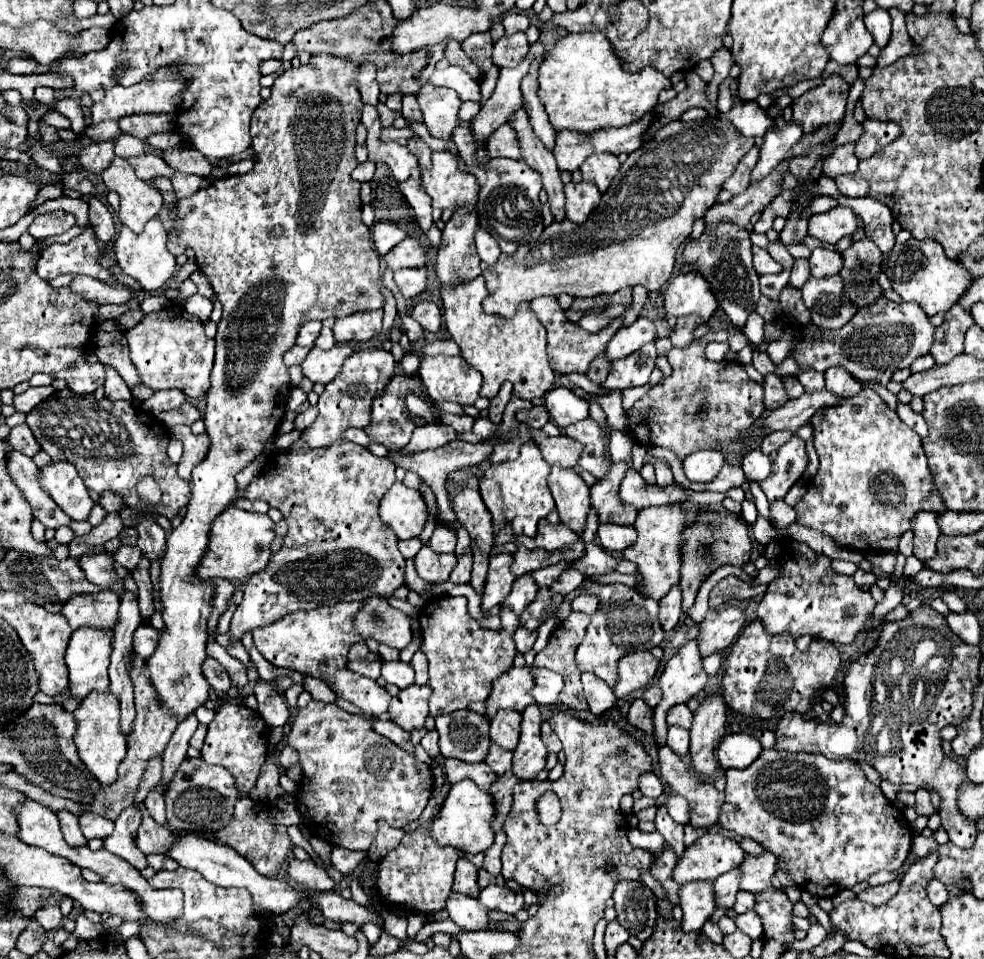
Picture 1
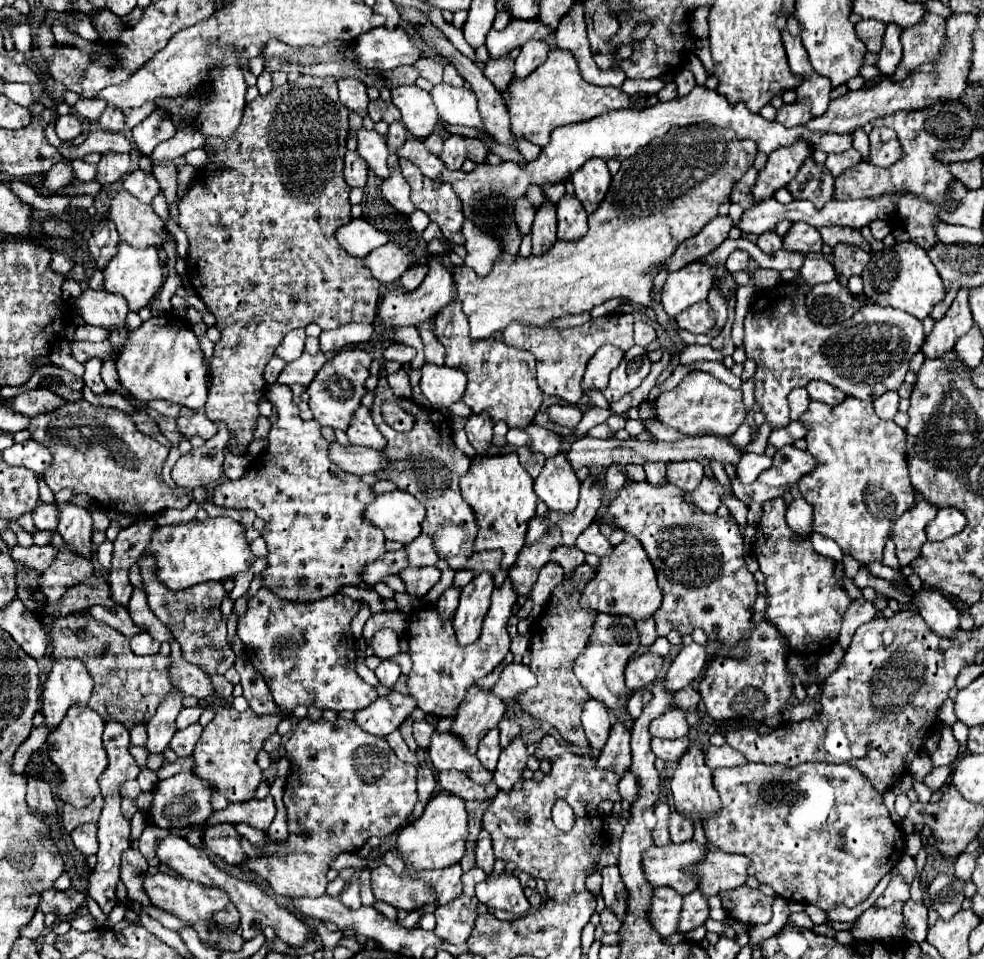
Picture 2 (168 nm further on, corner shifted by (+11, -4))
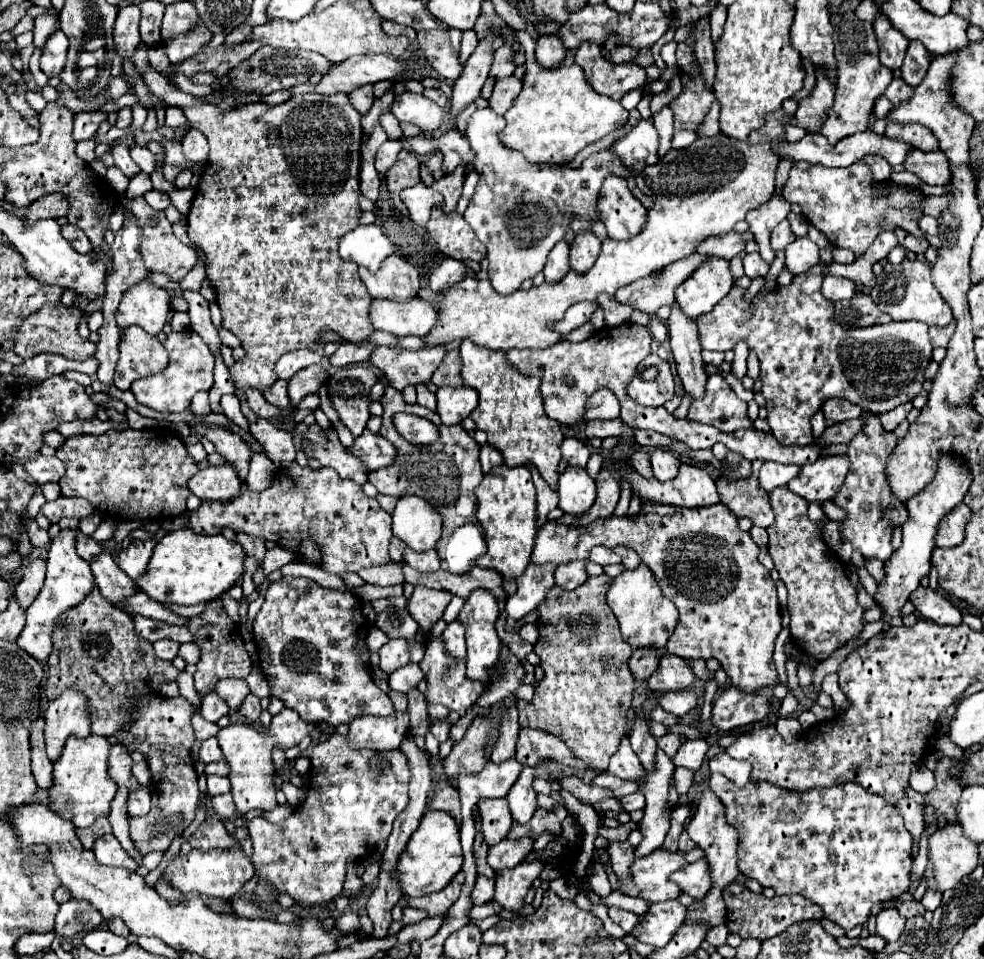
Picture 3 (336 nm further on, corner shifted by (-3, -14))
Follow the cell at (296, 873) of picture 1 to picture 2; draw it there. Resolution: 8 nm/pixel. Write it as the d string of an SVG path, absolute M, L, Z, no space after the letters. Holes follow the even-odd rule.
M308 718L300 720L284 748L290 754L290 774L284 790L288 838L286 844L276 846L272 856L264 854L248 858L248 868L264 878L280 896L316 898L326 892L326 872L330 870L332 856L340 852L358 852L370 836L390 836L410 820L414 804L418 802L416 768L398 760L384 738L368 736L352 720L342 718L336 722L310 722Z

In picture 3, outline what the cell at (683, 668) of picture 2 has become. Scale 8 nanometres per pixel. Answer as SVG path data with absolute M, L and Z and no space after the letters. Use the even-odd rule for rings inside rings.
M682 690L682 692L662 694L658 698L658 704L676 716L684 716L696 706L696 700L698 700L698 694L694 690Z

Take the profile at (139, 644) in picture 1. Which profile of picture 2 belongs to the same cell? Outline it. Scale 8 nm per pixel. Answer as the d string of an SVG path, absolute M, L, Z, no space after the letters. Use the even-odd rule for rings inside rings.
M142 632L130 638L130 646L132 646L132 652L136 652L138 656L146 656L146 654L156 654L160 648L160 642L152 640L152 636Z

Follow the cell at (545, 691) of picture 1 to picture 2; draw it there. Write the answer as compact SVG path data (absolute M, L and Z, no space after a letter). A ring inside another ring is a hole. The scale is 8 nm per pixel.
M506 664L500 672L498 682L494 684L492 692L500 698L516 698L520 692L536 686L536 678L524 664Z

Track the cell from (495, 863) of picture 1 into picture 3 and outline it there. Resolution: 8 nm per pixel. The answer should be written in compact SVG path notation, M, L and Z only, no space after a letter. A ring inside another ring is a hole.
M520 838L520 840L502 840L494 844L488 850L488 864L496 870L502 872L506 868L514 868L516 864L522 862L522 858L532 850L534 840L532 838Z

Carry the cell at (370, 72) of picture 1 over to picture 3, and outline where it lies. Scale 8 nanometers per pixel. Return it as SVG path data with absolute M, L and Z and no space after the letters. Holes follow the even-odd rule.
M362 86L362 88L354 90L354 92L350 92L350 94L348 94L348 98L350 98L352 106L354 106L354 108L356 108L360 114L366 114L366 112L370 110L372 102L374 102L372 86Z

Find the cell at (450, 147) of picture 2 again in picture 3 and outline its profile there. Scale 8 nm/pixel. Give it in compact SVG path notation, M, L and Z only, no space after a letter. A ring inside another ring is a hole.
M456 166L450 174L444 174L440 180L432 184L436 192L444 196L444 212L452 212L462 194L462 184L466 178L466 166Z

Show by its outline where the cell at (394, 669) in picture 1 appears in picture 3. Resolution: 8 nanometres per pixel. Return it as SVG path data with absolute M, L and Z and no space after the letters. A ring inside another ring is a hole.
M410 662L410 664L398 668L398 672L390 674L388 684L390 684L390 690L396 690L396 692L404 692L404 694L406 694L406 692L410 692L412 688L416 688L416 684L418 684L422 678L424 678L424 674L422 674L420 666Z

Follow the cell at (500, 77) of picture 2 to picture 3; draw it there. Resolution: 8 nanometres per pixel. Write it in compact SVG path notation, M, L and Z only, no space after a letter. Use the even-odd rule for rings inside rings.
M510 76L510 78L502 78L502 80L496 80L494 84L494 92L490 96L490 108L504 116L508 112L508 108L512 106L512 102L518 98L522 90L522 80L516 78L516 76Z

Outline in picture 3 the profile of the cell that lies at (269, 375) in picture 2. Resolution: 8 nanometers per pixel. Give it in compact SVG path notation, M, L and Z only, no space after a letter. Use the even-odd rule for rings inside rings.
M276 380L274 386L264 394L264 398L270 404L278 406L278 408L288 408L288 404L290 404L290 398L288 398L288 382L286 380Z

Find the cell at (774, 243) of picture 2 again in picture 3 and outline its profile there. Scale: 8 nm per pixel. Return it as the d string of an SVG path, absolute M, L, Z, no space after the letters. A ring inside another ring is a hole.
M782 220L782 222L774 228L774 232L772 232L772 248L774 248L774 252L784 250L784 248L786 248L790 242L794 242L794 240L796 240L796 236L792 234L788 220Z

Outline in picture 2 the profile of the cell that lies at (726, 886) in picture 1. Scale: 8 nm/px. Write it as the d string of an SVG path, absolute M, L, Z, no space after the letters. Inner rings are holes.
M700 890L690 892L688 896L684 896L684 904L682 904L680 920L678 920L678 932L686 934L686 932L702 926L706 918L708 918L706 896Z

